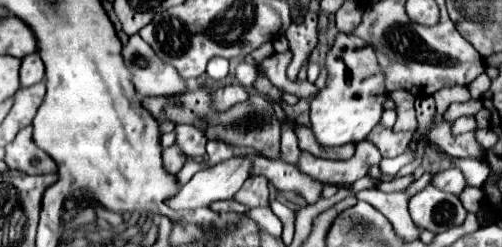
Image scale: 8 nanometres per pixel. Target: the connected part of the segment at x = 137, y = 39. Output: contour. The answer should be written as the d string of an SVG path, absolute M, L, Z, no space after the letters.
M133 34L123 46L123 58L133 74L133 84L143 98L169 98L171 94L183 94L189 90L189 82L181 78L173 66L167 66L139 34Z

